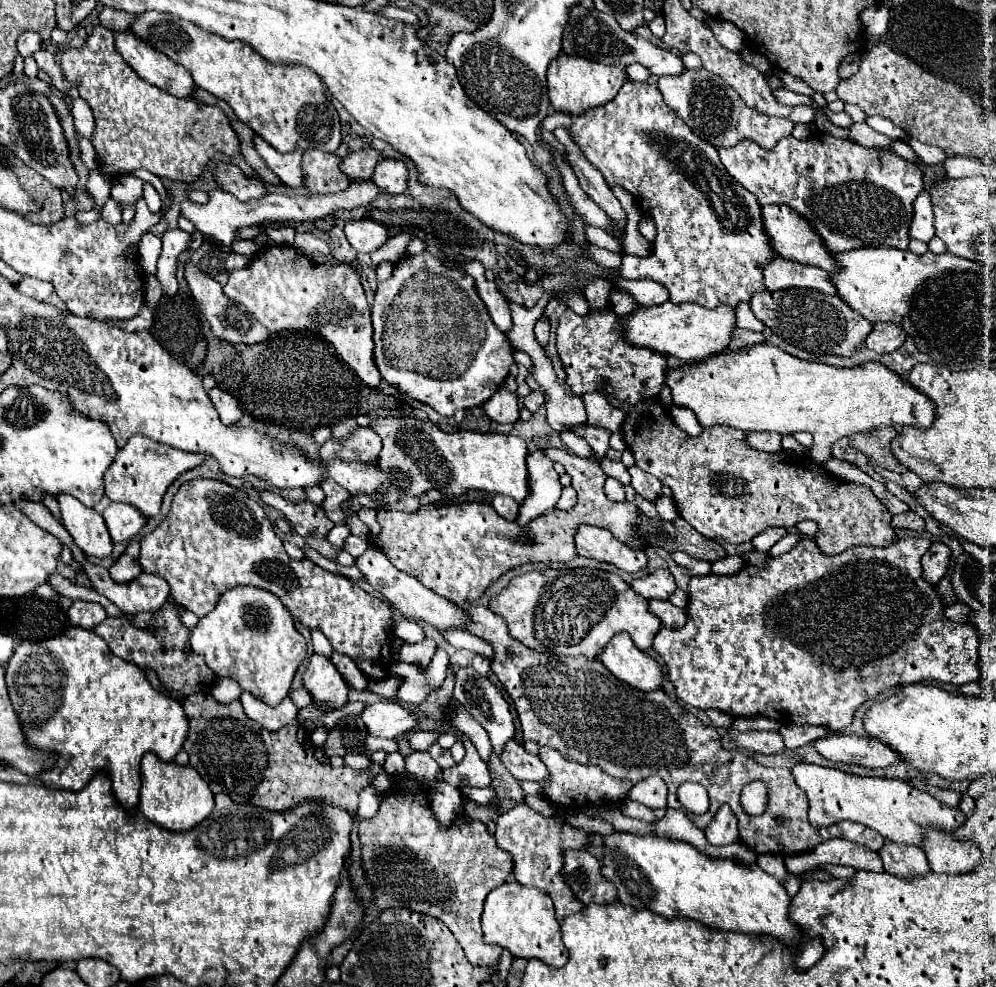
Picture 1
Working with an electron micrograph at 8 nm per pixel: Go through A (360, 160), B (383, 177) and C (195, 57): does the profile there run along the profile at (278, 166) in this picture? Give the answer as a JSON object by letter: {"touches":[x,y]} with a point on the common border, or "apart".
{"A":"apart","B":"apart","C":{"touches":[274,147]}}

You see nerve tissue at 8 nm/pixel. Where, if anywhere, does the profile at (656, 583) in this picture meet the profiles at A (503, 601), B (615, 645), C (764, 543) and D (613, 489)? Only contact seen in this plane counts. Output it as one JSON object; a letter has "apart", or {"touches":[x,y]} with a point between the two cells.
{"A":{"touches":[638,593]},"B":"apart","C":"apart","D":"apart"}

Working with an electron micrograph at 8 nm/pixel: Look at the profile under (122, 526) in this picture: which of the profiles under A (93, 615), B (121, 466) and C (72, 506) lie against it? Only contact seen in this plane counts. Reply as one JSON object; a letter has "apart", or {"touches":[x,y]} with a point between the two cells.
{"A":"apart","B":{"touches":[131,507]},"C":{"touches":[107,529]}}

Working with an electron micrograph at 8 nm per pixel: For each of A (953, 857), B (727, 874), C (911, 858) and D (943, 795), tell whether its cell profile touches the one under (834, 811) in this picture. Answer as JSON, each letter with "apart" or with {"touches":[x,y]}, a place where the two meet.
{"A":{"touches":[935,827]},"B":"apart","C":{"touches":[901,843]},"D":{"touches":[940,801]}}

